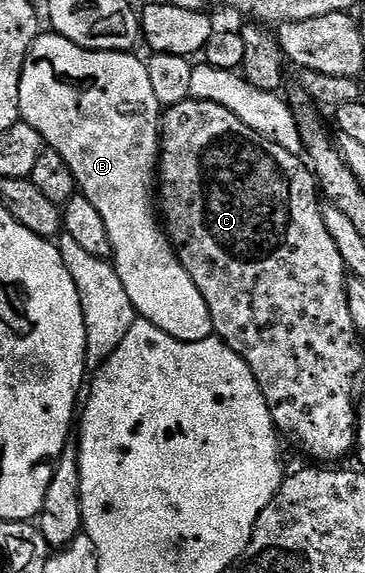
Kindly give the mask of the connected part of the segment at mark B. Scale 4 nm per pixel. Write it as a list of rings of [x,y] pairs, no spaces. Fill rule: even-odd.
[[[38,33],[19,66],[19,118],[24,125],[39,132],[42,143],[48,149],[59,152],[59,156],[67,160],[77,181],[78,191],[84,198],[91,200],[99,216],[103,216],[113,245],[112,261],[136,313],[144,321],[155,324],[155,328],[181,342],[207,340],[214,337],[213,321],[207,304],[199,288],[195,288],[191,276],[181,266],[176,253],[167,248],[155,213],[155,175],[159,170],[159,123],[163,117],[163,107],[159,100],[155,100],[155,88],[148,65],[144,61],[140,62],[135,55],[119,50],[85,50],[62,34]]]

